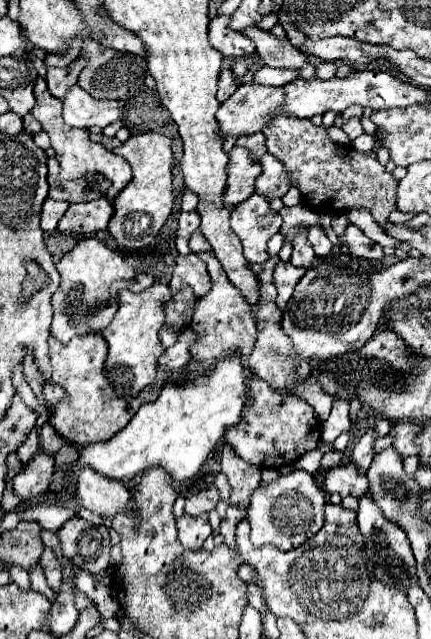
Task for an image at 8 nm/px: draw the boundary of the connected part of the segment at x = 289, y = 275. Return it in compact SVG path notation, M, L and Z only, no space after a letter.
M278 263L276 271L274 271L274 285L278 289L278 297L276 297L276 305L284 311L288 299L292 297L292 291L296 287L296 283L302 279L302 275L306 273L306 269L296 269L292 263Z

